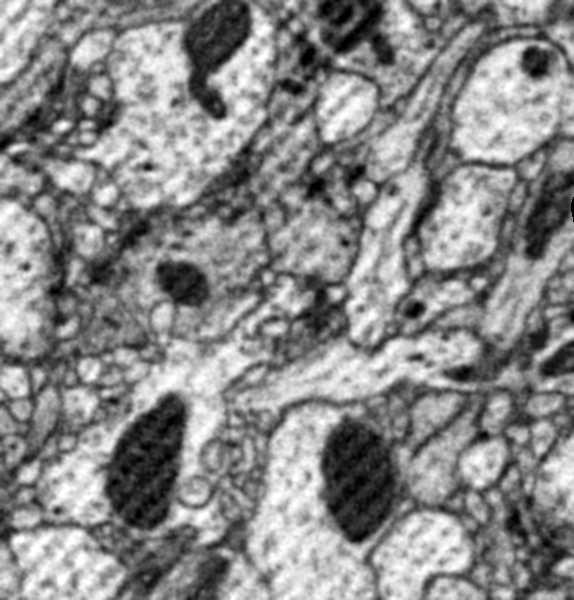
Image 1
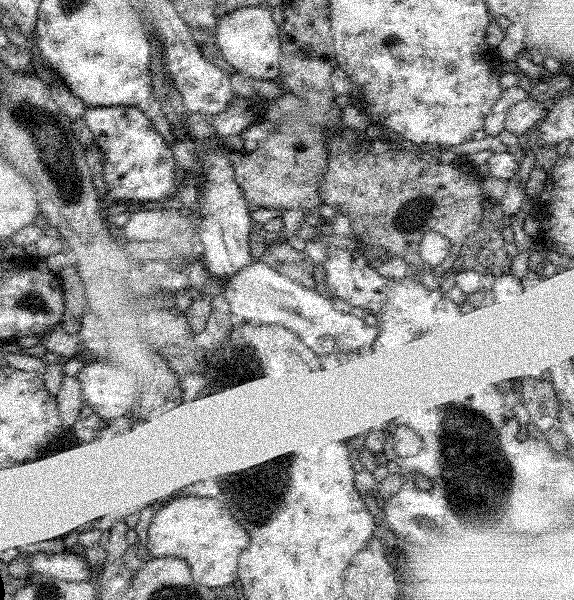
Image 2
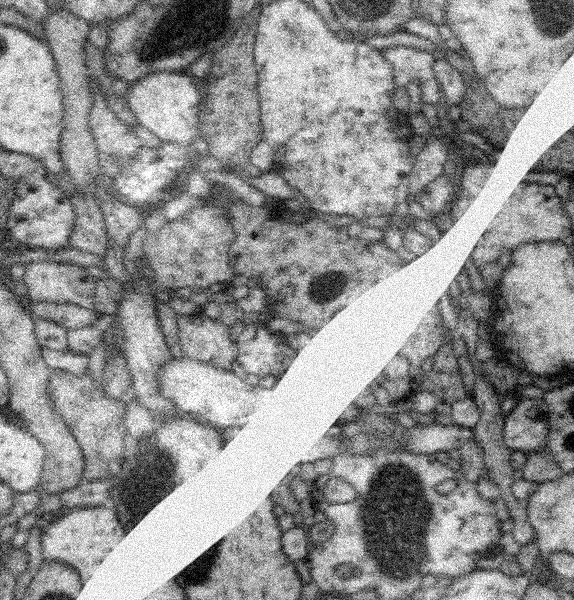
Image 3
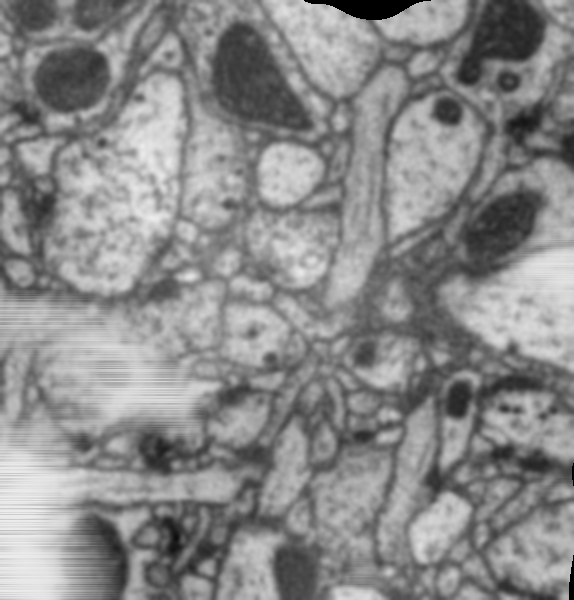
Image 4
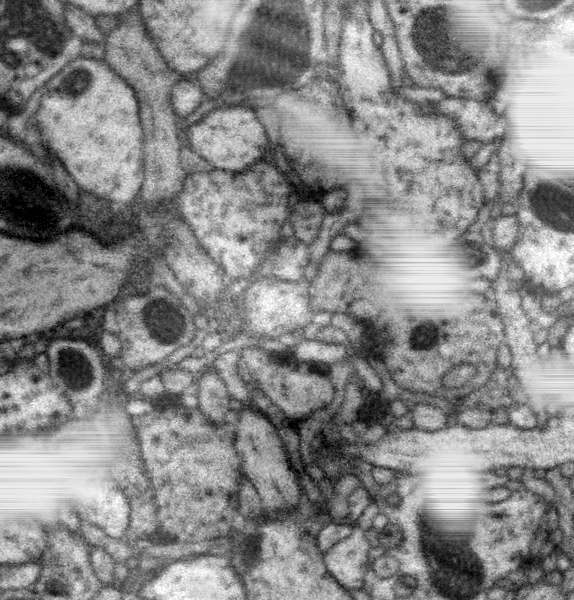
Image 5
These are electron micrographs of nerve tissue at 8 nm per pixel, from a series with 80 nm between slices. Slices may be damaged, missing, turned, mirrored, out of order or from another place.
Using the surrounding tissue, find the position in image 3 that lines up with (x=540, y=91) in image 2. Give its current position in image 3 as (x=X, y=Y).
(x=459, y=164)

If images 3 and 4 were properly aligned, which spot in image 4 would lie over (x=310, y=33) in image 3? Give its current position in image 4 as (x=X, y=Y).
(x=131, y=113)

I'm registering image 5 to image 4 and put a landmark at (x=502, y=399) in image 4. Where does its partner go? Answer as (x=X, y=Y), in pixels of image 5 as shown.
(x=33, y=378)

